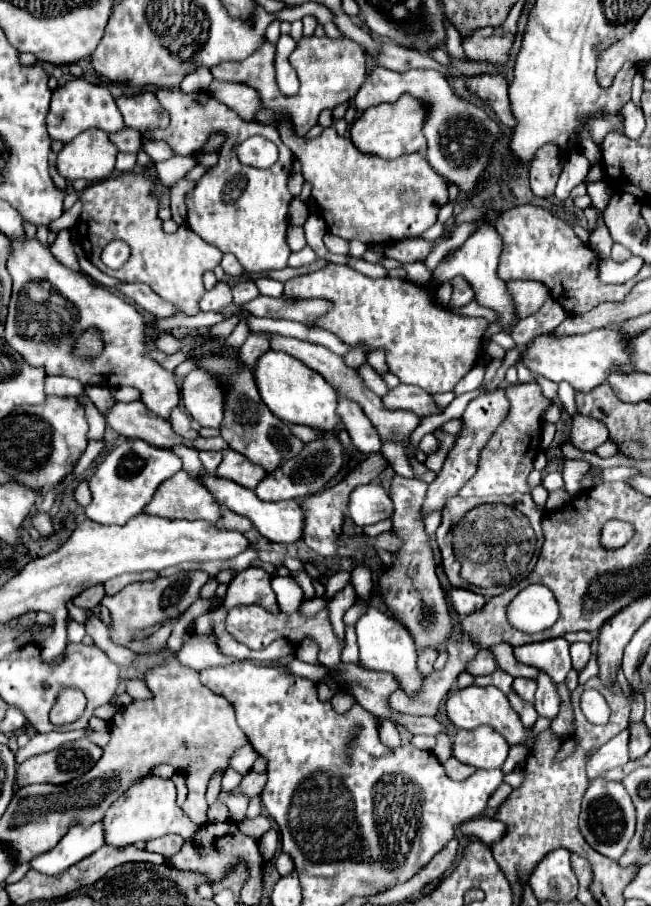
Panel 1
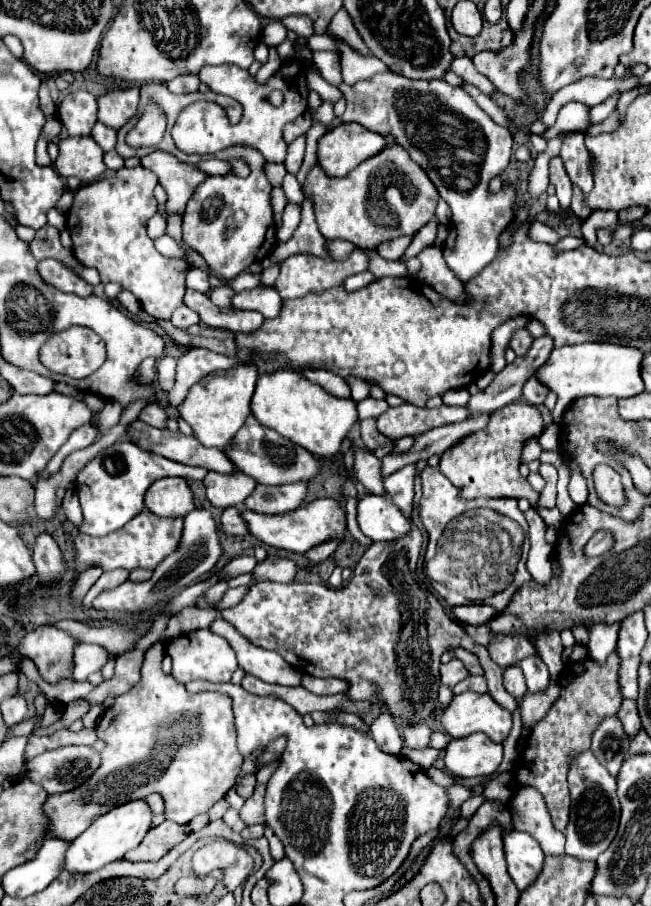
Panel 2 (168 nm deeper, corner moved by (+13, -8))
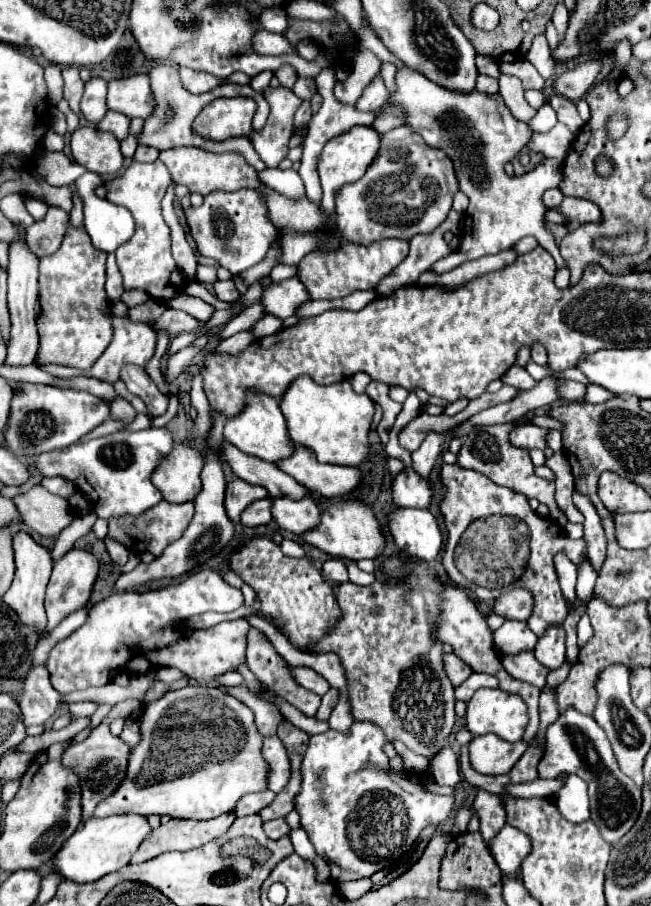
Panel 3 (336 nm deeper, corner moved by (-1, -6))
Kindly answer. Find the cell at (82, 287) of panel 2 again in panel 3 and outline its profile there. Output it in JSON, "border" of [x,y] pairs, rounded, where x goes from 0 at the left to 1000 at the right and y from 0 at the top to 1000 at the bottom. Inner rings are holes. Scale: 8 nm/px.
{"border":[[[104,248],[95,273],[83,281],[61,286],[61,323],[58,323],[61,339],[65,339],[65,345],[58,350],[61,401],[92,401],[97,404],[132,409],[151,398],[151,394],[172,379],[172,361],[169,361],[169,352],[166,352],[169,334],[163,332],[163,321],[160,321],[160,310],[163,310],[160,290],[163,290],[163,279],[147,277],[138,268],[135,257],[129,253],[114,253],[111,248]]]}

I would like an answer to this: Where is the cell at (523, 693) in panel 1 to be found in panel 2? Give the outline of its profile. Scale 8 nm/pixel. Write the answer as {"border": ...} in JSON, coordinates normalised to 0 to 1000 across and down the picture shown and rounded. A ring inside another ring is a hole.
{"border":[[[786,734],[783,738],[774,738],[774,758],[796,774],[799,774],[799,769],[808,767],[808,752],[805,752],[802,738],[796,734]]]}

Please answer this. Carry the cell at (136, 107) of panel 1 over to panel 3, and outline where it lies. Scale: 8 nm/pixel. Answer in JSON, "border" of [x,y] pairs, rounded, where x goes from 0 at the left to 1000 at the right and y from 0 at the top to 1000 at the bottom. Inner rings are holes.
{"border":[[[203,83],[194,87],[166,92],[166,118],[200,131],[224,131],[237,120],[237,107],[230,100],[227,83]]]}

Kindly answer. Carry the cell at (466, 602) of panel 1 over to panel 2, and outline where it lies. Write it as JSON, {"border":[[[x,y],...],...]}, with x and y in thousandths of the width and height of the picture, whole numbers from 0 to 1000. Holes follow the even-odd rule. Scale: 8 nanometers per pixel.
{"border":[[[707,668],[694,672],[694,679],[713,688],[713,690],[740,690],[750,688],[750,683],[762,681],[762,672],[753,668]]]}

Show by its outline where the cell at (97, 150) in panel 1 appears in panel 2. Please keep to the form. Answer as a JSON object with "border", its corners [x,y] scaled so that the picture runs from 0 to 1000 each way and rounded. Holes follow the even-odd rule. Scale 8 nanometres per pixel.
{"border":[[[101,151],[92,156],[86,189],[95,195],[120,195],[126,202],[141,202],[163,188],[160,167],[141,151]]]}

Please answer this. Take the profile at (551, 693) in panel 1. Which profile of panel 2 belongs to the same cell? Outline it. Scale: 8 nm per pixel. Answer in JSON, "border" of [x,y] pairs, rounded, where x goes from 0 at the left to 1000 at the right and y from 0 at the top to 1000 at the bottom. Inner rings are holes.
{"border":[[[823,723],[805,725],[805,730],[799,730],[799,738],[805,741],[814,765],[823,765],[842,756],[842,749],[845,749],[842,736],[836,734],[836,730],[829,725],[823,725]]]}

